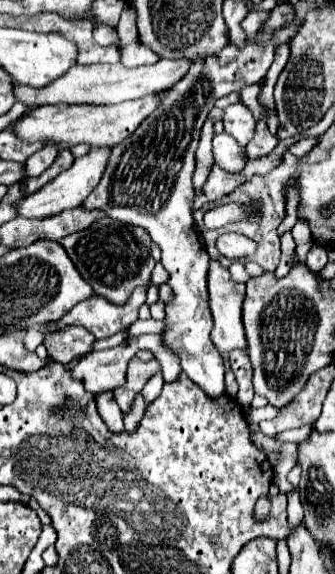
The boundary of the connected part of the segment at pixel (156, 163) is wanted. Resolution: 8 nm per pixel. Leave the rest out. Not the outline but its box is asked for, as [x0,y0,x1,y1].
[81,25,297,399]

